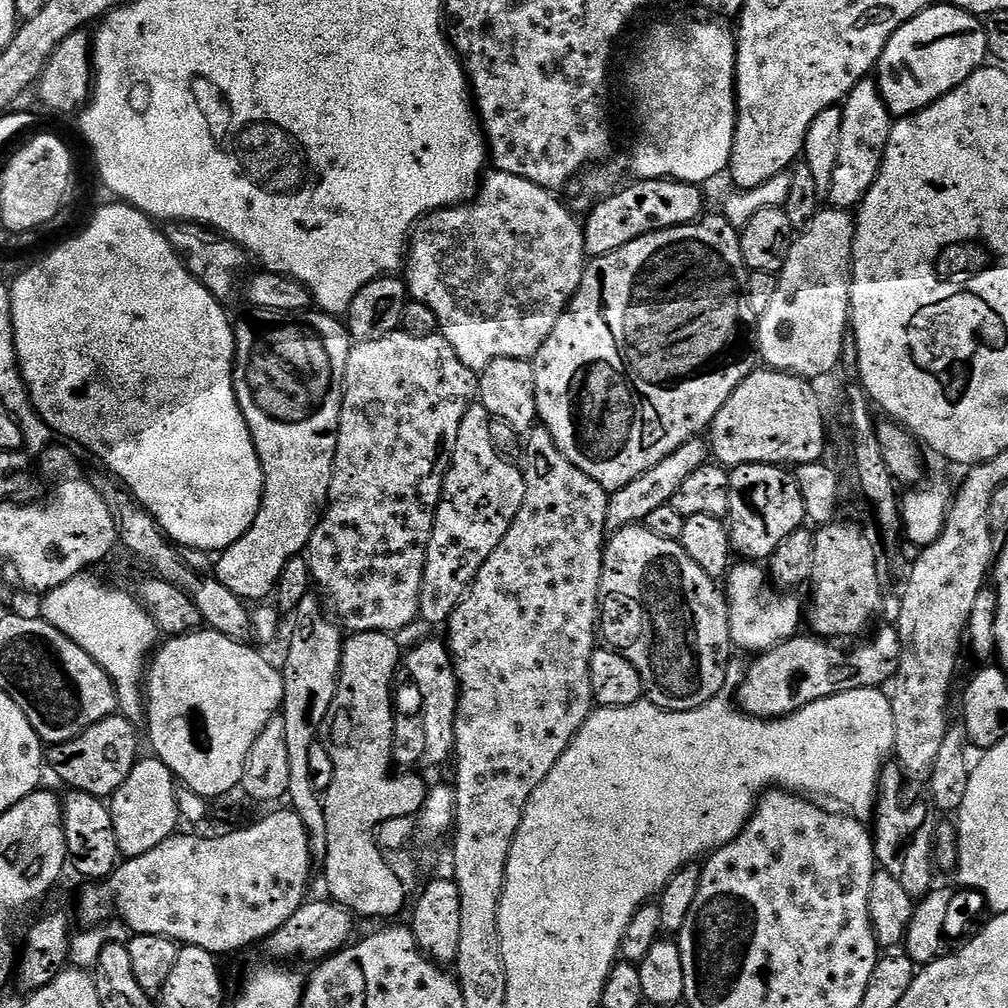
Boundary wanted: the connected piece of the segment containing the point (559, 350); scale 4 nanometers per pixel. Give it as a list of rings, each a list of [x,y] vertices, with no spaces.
[[[708,214],[686,226],[674,226],[673,228],[667,228],[661,232],[646,234],[642,238],[638,238],[634,242],[630,242],[626,246],[614,250],[610,254],[598,256],[587,261],[584,273],[582,274],[582,282],[577,286],[576,292],[572,295],[572,301],[568,304],[567,308],[564,309],[564,313],[558,318],[554,330],[550,330],[546,342],[542,342],[538,354],[531,361],[531,366],[534,370],[536,415],[539,423],[548,431],[550,438],[554,438],[558,450],[562,450],[562,454],[566,454],[566,458],[570,458],[570,462],[574,462],[574,466],[578,466],[578,470],[582,470],[582,474],[594,478],[594,482],[598,482],[598,486],[602,486],[605,492],[611,494],[618,491],[622,486],[626,486],[626,482],[634,482],[634,478],[638,478],[642,474],[646,474],[646,470],[658,466],[658,462],[662,462],[662,458],[666,458],[671,452],[678,450],[678,446],[682,446],[687,440],[699,437],[701,433],[703,433],[700,431],[702,431],[703,428],[705,431],[705,429],[711,425],[712,419],[718,414],[718,410],[722,410],[726,398],[730,398],[730,394],[734,394],[734,390],[738,385],[753,372],[754,364],[752,364],[752,356],[754,360],[754,348],[749,341],[749,345],[744,341],[744,328],[740,325],[740,308],[742,312],[742,281],[745,275],[746,269],[744,267],[744,259],[742,258],[742,250],[740,249],[740,233],[737,229],[730,227],[728,220],[723,214],[716,214],[716,216]]]

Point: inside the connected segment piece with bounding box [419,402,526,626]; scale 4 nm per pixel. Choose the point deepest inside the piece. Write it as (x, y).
(483, 491)

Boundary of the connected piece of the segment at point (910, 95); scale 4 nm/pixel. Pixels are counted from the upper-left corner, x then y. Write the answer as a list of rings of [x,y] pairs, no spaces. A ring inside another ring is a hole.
[[[937,2],[897,28],[882,50],[874,79],[889,112],[893,117],[903,118],[929,108],[935,100],[941,100],[947,92],[966,82],[988,55],[983,23],[951,2]]]

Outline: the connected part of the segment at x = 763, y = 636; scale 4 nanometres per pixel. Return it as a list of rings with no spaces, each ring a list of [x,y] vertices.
[[[737,563],[726,577],[727,584],[726,599],[730,618],[730,634],[733,645],[739,651],[741,648],[744,652],[752,652],[751,654],[768,652],[774,646],[792,639],[801,631],[802,608],[800,612],[799,598],[796,594],[781,594],[776,590],[771,593],[768,590],[770,584],[766,579],[765,569],[759,563]]]

